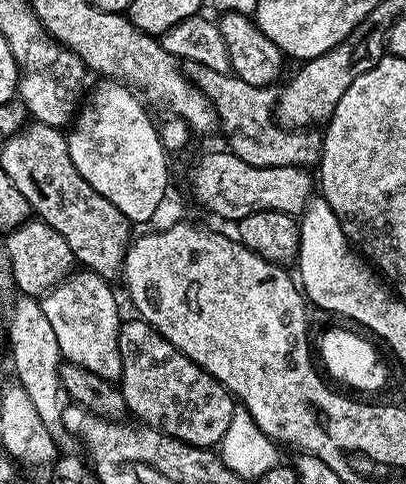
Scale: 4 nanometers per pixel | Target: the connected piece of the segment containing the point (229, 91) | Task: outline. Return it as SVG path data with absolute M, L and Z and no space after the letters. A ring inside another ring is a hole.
M193 62L182 64L187 80L213 105L219 118L218 130L227 138L226 146L232 155L241 157L249 165L258 167L316 166L323 152L323 136L315 129L288 129L275 122L276 92L271 87L249 85L234 73L218 72L206 65Z

